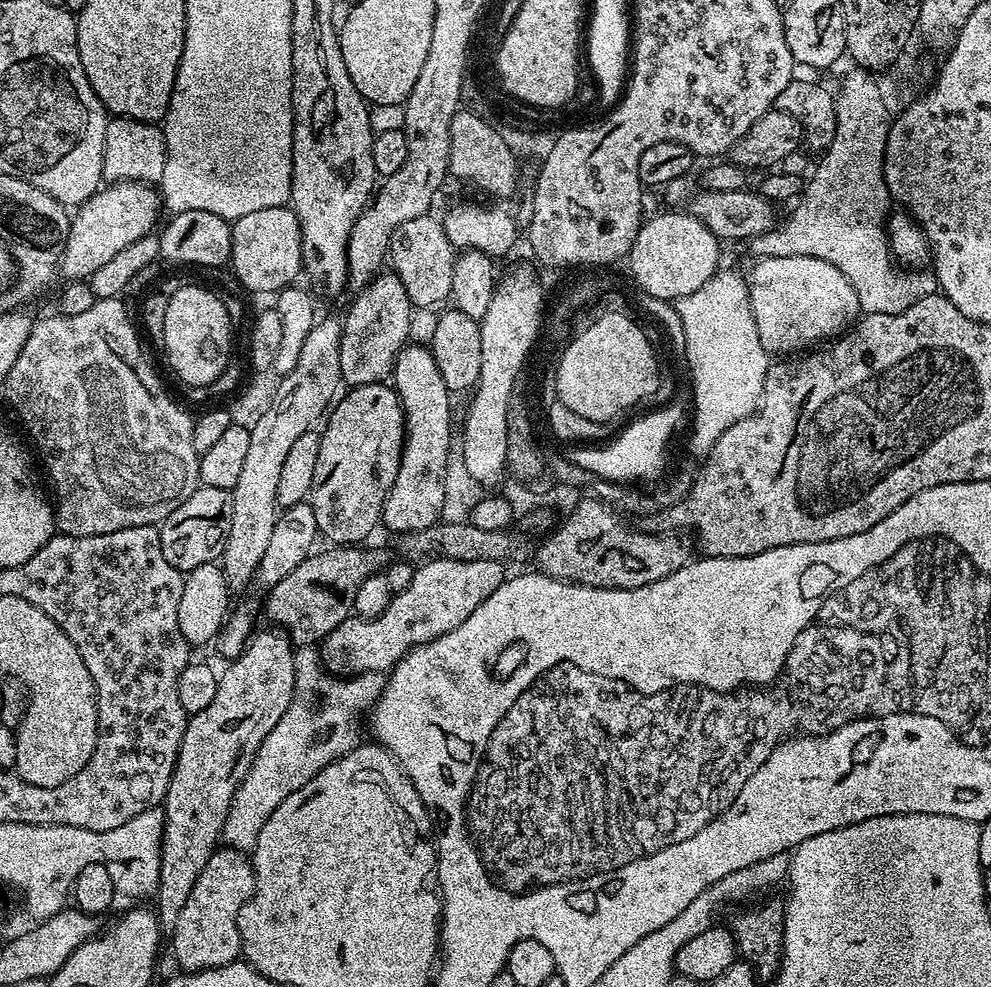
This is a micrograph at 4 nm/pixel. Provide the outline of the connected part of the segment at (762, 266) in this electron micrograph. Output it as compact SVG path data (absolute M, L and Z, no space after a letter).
M766 256L755 262L757 264L753 266L752 273L747 273L746 276L748 301L752 307L754 322L758 326L758 338L769 354L776 354L776 352L796 354L809 346L819 345L843 333L861 315L858 294L854 294L854 286L846 282L838 266L830 266L828 262L822 262L822 258L809 256L791 256L790 258Z

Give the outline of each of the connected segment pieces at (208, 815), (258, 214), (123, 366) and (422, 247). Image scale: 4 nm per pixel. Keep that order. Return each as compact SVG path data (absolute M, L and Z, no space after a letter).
M272 630L276 632L260 632L249 639L244 646L244 651L231 661L232 664L225 672L221 671L218 676L218 690L214 690L214 698L210 702L210 706L206 706L206 710L198 710L191 713L188 717L188 725L186 726L186 734L182 734L182 746L178 750L178 758L174 762L174 774L170 774L170 786L164 795L164 837L160 843L160 873L158 874L158 886L154 893L154 911L156 919L160 921L160 927L164 930L171 930L178 922L178 914L182 911L182 906L186 902L186 898L190 894L190 890L194 890L194 882L198 882L198 874L202 874L202 866L206 866L206 862L212 857L213 852L218 847L218 841L221 839L224 823L228 817L228 811L232 805L234 794L238 790L238 786L246 778L246 774L252 765L252 757L256 755L258 746L262 746L262 742L266 738L266 734L270 734L270 730L274 730L274 726L278 726L278 718L282 718L282 714L286 714L286 710L292 701L292 695L296 692L296 653L294 645L288 638L287 632L283 630Z
M291 207L254 210L231 221L232 258L230 269L248 292L275 294L289 287L302 272L300 262L300 223Z
M96 299L83 314L37 319L18 362L10 366L10 374L2 381L9 406L20 415L25 430L44 455L56 491L56 532L66 536L97 536L130 526L159 526L200 484L201 453L194 450L193 417L172 401L159 374L148 365L133 313L128 313L122 301Z
M425 214L402 222L402 226L398 226L390 238L388 254L391 271L402 282L406 288L406 298L410 298L417 309L432 308L451 297L454 262L458 252L447 237L443 219L435 220L432 214Z

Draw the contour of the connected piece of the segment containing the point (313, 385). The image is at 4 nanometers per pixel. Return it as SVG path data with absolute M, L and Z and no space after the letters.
M339 315L328 316L325 320L324 317L317 319L310 334L306 334L306 342L302 342L298 366L279 377L280 385L276 393L271 393L268 407L248 428L250 446L246 449L238 482L230 489L232 525L222 557L224 575L233 589L253 579L258 562L262 562L262 554L270 542L270 533L274 530L278 515L278 477L282 474L286 453L294 447L295 440L310 431L315 425L312 423L320 415L321 419L329 411L337 395L336 387L341 387L340 335L343 329Z

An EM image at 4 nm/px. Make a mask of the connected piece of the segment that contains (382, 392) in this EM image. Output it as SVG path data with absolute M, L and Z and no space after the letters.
M387 383L352 388L342 396L327 413L328 425L320 432L318 462L314 465L310 503L314 510L317 533L323 539L325 536L328 542L336 546L356 546L367 541L364 539L375 530L376 524L378 528L384 515L384 503L388 491L394 486L404 449L404 411L395 387Z

